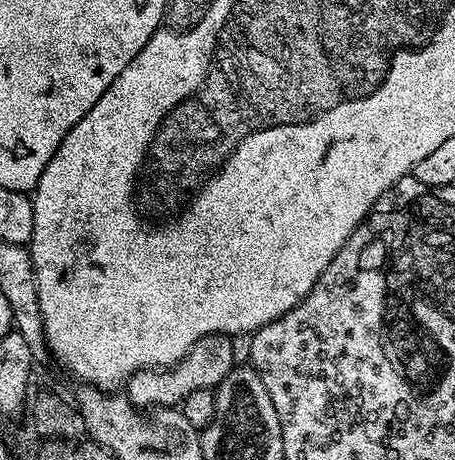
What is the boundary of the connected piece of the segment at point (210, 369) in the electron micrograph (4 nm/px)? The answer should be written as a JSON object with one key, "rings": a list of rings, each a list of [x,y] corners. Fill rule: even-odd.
{"rings":[[[205,335],[192,345],[190,352],[179,363],[169,369],[137,371],[125,384],[124,391],[131,403],[139,409],[161,409],[181,404],[190,395],[206,393],[224,382],[228,373],[233,371],[232,338],[228,335]]]}

